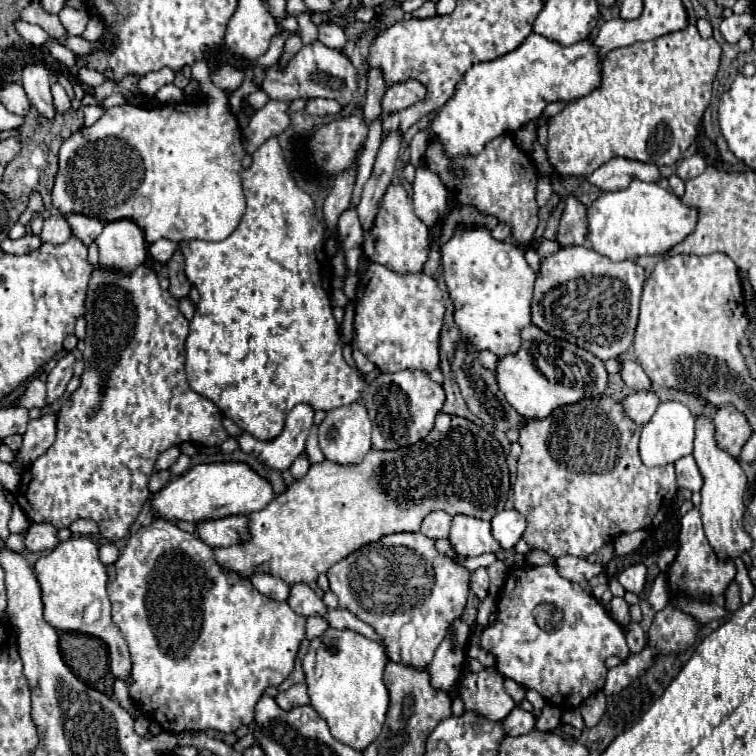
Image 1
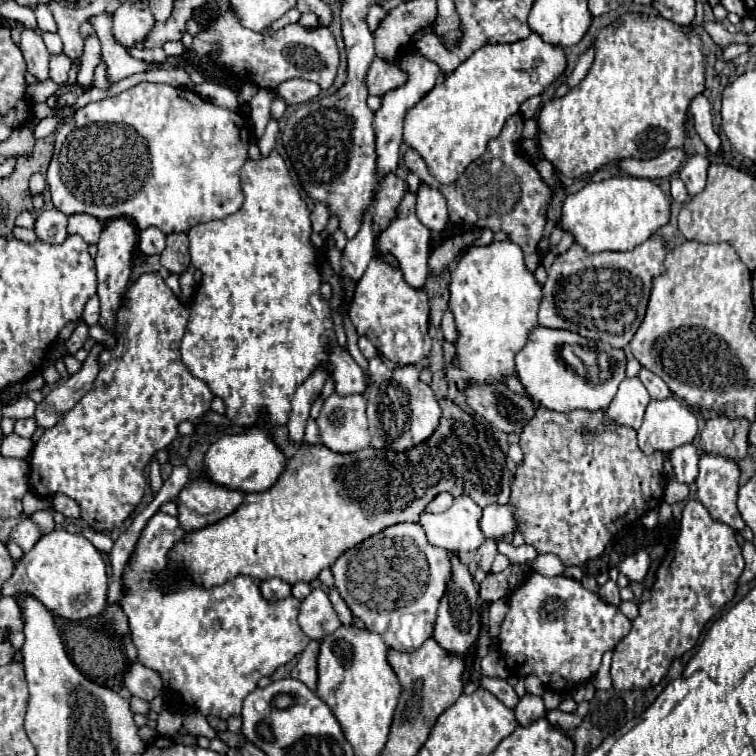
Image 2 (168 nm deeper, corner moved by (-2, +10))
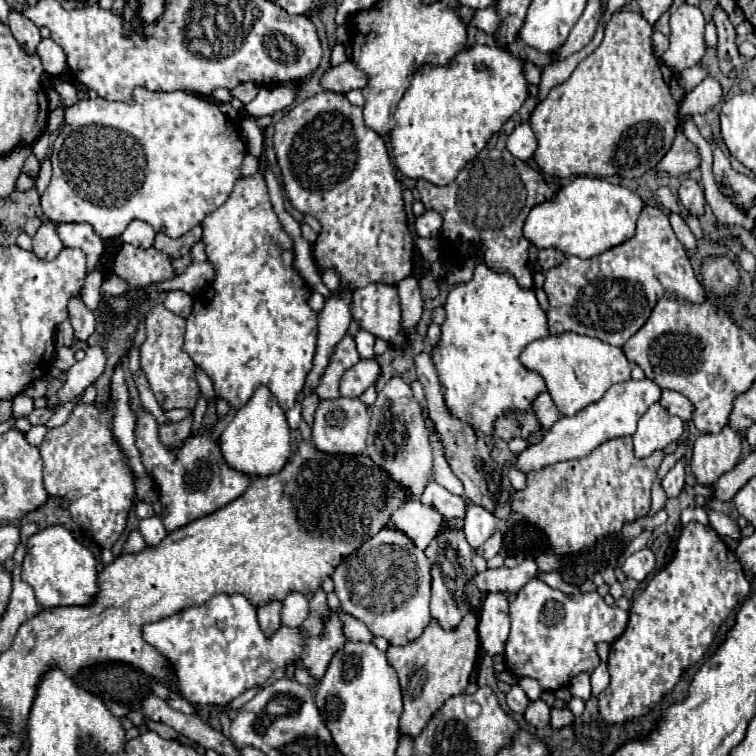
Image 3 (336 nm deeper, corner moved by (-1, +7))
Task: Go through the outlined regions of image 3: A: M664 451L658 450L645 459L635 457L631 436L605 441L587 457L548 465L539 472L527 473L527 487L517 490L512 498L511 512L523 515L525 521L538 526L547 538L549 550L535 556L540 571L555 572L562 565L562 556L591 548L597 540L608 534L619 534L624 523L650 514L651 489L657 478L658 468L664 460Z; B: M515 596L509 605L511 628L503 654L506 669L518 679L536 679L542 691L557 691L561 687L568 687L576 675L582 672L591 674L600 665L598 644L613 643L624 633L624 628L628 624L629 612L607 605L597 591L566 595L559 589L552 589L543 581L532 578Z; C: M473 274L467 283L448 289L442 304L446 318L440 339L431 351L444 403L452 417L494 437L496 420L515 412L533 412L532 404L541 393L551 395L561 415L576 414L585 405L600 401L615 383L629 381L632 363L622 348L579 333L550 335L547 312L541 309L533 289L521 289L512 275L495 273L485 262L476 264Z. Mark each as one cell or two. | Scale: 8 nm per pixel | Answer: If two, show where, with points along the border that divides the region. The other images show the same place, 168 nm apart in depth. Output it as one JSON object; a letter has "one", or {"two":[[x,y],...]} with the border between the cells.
{"A":"one","B":"one","C":{"two":[[549,334],[532,340],[519,355],[519,359],[543,379],[547,391]]}}

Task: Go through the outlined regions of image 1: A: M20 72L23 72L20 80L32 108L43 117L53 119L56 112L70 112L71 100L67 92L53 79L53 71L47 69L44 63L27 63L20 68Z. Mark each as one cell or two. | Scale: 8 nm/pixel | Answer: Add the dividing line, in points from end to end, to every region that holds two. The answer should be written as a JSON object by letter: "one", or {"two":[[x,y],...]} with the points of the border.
{"A":{"two":[[53,79],[49,88],[56,111]]}}

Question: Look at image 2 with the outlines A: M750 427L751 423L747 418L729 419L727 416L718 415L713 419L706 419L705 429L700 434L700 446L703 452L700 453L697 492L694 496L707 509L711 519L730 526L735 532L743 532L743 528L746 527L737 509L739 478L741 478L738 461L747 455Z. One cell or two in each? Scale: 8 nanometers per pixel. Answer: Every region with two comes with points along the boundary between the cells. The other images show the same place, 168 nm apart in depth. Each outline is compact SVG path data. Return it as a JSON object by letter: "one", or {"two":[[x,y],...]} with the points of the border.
{"A":{"two":[[703,451],[726,455],[737,461]]}}

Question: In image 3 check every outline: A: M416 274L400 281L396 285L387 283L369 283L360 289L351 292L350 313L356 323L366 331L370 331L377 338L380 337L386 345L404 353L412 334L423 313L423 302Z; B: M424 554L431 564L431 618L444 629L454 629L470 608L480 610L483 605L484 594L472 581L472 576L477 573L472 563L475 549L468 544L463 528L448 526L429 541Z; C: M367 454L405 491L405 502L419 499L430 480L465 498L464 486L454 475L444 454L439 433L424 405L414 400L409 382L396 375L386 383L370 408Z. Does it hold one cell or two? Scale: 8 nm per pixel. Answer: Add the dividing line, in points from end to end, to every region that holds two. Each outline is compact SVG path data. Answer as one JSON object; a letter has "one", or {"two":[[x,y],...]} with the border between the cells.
{"A":{"two":[[396,285],[401,312],[400,326],[408,336]]},"B":"one","C":{"two":[[423,407],[421,418],[428,431],[428,439],[431,446],[433,479]]}}

